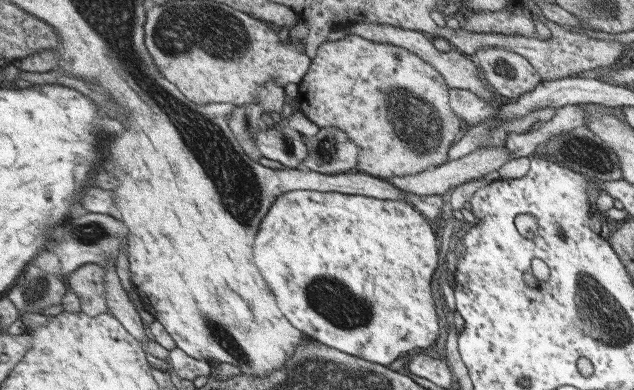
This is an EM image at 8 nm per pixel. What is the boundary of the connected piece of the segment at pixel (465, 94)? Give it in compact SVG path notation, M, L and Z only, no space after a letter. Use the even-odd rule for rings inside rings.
M448 88L448 105L454 115L462 117L466 127L472 127L480 121L488 121L490 117L496 119L498 109L491 108L488 102L478 99L468 89Z

